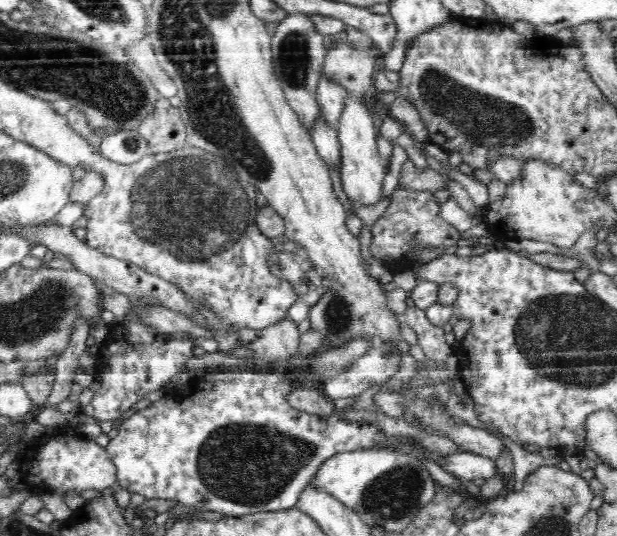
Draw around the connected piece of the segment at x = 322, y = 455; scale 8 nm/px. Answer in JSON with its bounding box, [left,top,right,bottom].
[105,363,497,517]

